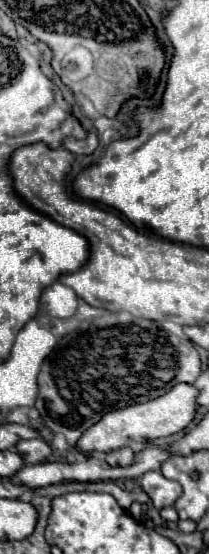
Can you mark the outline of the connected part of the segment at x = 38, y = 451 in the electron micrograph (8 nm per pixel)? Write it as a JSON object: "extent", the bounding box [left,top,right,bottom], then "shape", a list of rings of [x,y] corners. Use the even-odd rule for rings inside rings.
{"extent":[16,438,50,464],"shape":[[[34,438],[29,440],[20,440],[16,444],[16,450],[22,454],[22,458],[28,464],[40,464],[50,456],[50,446],[42,440],[42,438]]]}

